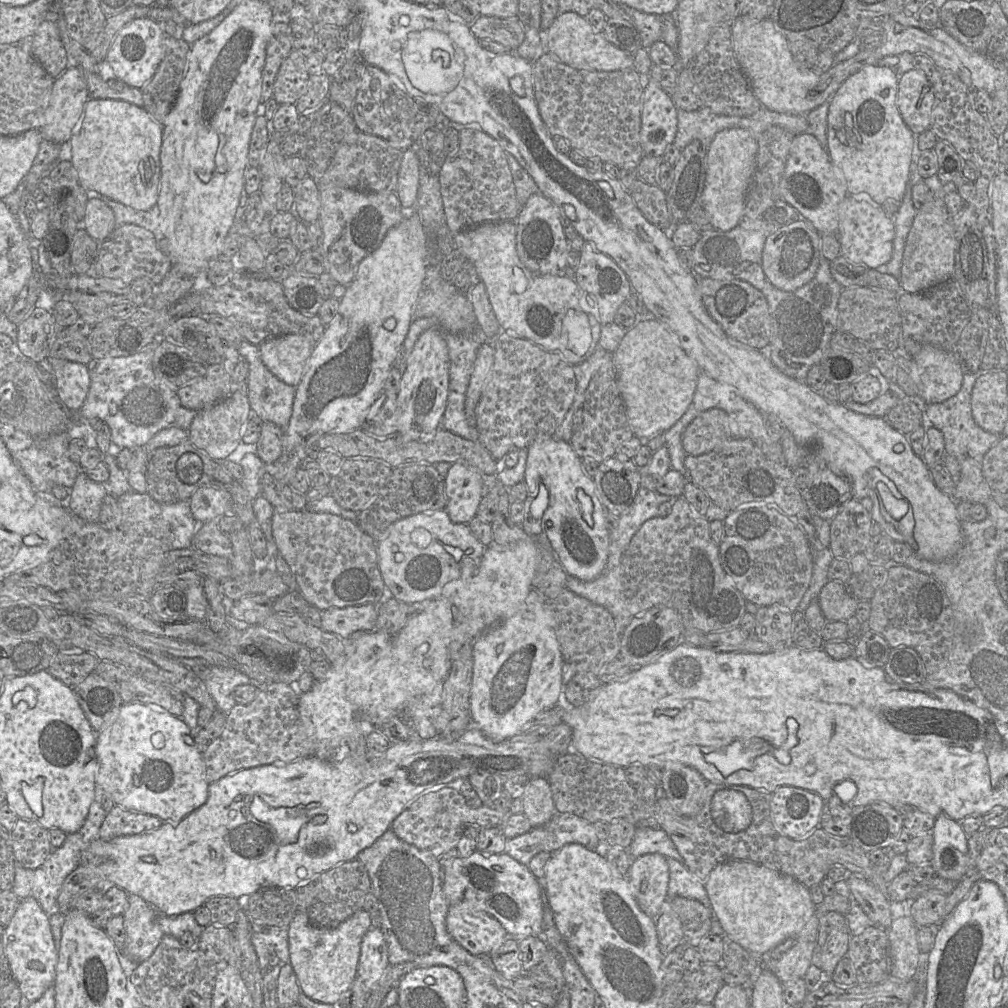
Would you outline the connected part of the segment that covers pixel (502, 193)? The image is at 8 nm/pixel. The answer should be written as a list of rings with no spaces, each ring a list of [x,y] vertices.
[[[460,129],[459,147],[439,172],[445,217],[452,233],[487,222],[515,221],[520,207],[506,151],[481,129]]]

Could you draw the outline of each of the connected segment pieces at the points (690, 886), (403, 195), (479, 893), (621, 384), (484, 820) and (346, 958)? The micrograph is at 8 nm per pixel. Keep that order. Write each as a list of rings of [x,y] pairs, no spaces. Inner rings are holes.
[[[665,857],[669,866],[668,899],[685,897],[695,899],[711,910],[713,918],[717,920],[711,908],[711,901],[704,883],[699,880],[688,868],[673,857]]]
[[[413,149],[405,150],[403,152],[395,190],[405,210],[413,210],[416,206],[420,177],[421,164],[416,152]]]
[[[474,851],[442,868],[442,887],[449,905],[461,905],[497,919],[508,936],[522,940],[528,936],[543,940],[541,886],[526,865],[506,853]]]
[[[657,319],[638,321],[628,329],[613,359],[618,388],[634,436],[650,438],[664,434],[693,400],[701,372],[698,364],[686,354],[670,327]]]
[[[442,787],[425,792],[412,801],[393,820],[390,829],[406,843],[440,857],[455,845],[466,826],[477,826],[480,829],[499,827],[511,814],[510,811],[499,812],[486,805],[472,807],[458,791],[450,787]]]
[[[365,910],[355,912],[335,928],[316,927],[310,923],[306,914],[297,911],[288,926],[289,964],[297,976],[301,992],[317,1002],[331,1005],[338,1002],[357,978],[361,941],[371,927],[370,917]]]

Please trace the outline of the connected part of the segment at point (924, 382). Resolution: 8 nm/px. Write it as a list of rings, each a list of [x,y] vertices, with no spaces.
[[[925,345],[915,356],[919,397],[925,403],[941,403],[955,396],[963,382],[961,363],[952,352]]]

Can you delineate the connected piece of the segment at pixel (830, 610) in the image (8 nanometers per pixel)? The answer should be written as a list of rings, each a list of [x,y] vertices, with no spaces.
[[[832,580],[821,589],[817,601],[827,621],[847,621],[855,615],[858,604],[846,591],[845,583]]]

